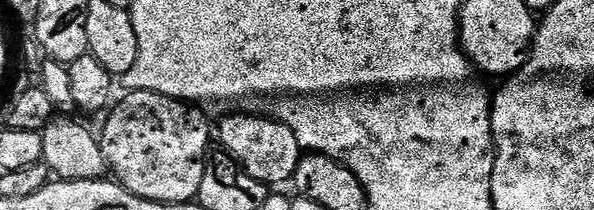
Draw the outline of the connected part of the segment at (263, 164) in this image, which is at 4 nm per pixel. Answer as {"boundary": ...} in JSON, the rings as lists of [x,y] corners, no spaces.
{"boundary":[[[241,112],[238,116],[223,117],[220,147],[259,183],[266,186],[285,186],[281,184],[288,185],[294,179],[296,168],[303,157],[303,149],[286,124],[282,124],[276,118],[265,116],[248,116],[247,113]]]}

